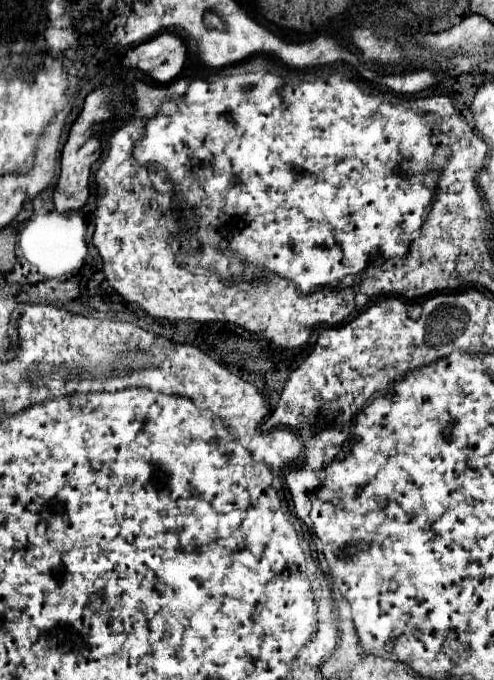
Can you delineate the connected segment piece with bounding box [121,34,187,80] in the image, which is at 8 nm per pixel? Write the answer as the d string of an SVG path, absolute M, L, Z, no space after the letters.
M161 34L127 52L121 66L137 70L171 70L171 80L181 72L185 60L185 44L175 34Z

